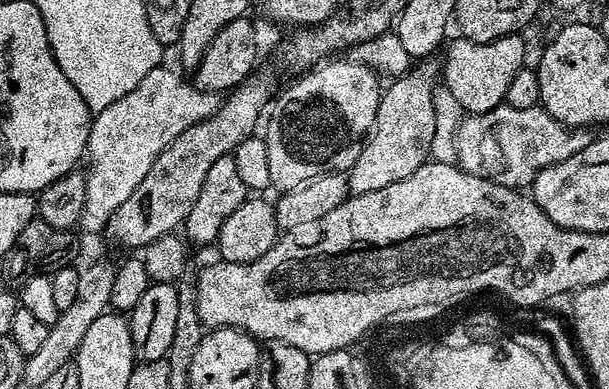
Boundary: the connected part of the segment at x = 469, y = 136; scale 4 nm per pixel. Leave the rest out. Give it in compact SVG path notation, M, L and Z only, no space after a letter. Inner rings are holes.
M500 106L488 112L464 115L456 132L456 161L458 167L477 178L523 190L535 181L535 175L541 170L573 158L573 154L585 150L592 139L588 129L566 128L541 106L529 110Z

